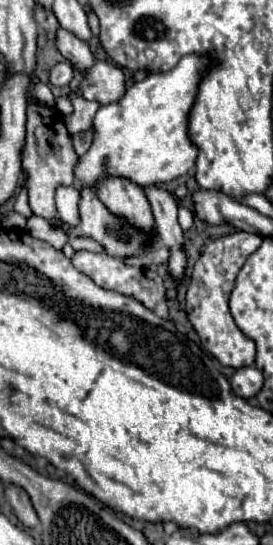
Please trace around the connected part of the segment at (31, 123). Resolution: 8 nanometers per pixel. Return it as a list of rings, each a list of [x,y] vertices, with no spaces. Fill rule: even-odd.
[[[29,97],[27,137],[25,149],[21,149],[21,167],[33,215],[39,215],[53,223],[53,213],[57,213],[53,201],[57,185],[73,185],[73,165],[77,165],[77,153],[73,149],[71,135],[63,123],[63,115],[55,107],[47,107],[35,97]]]

